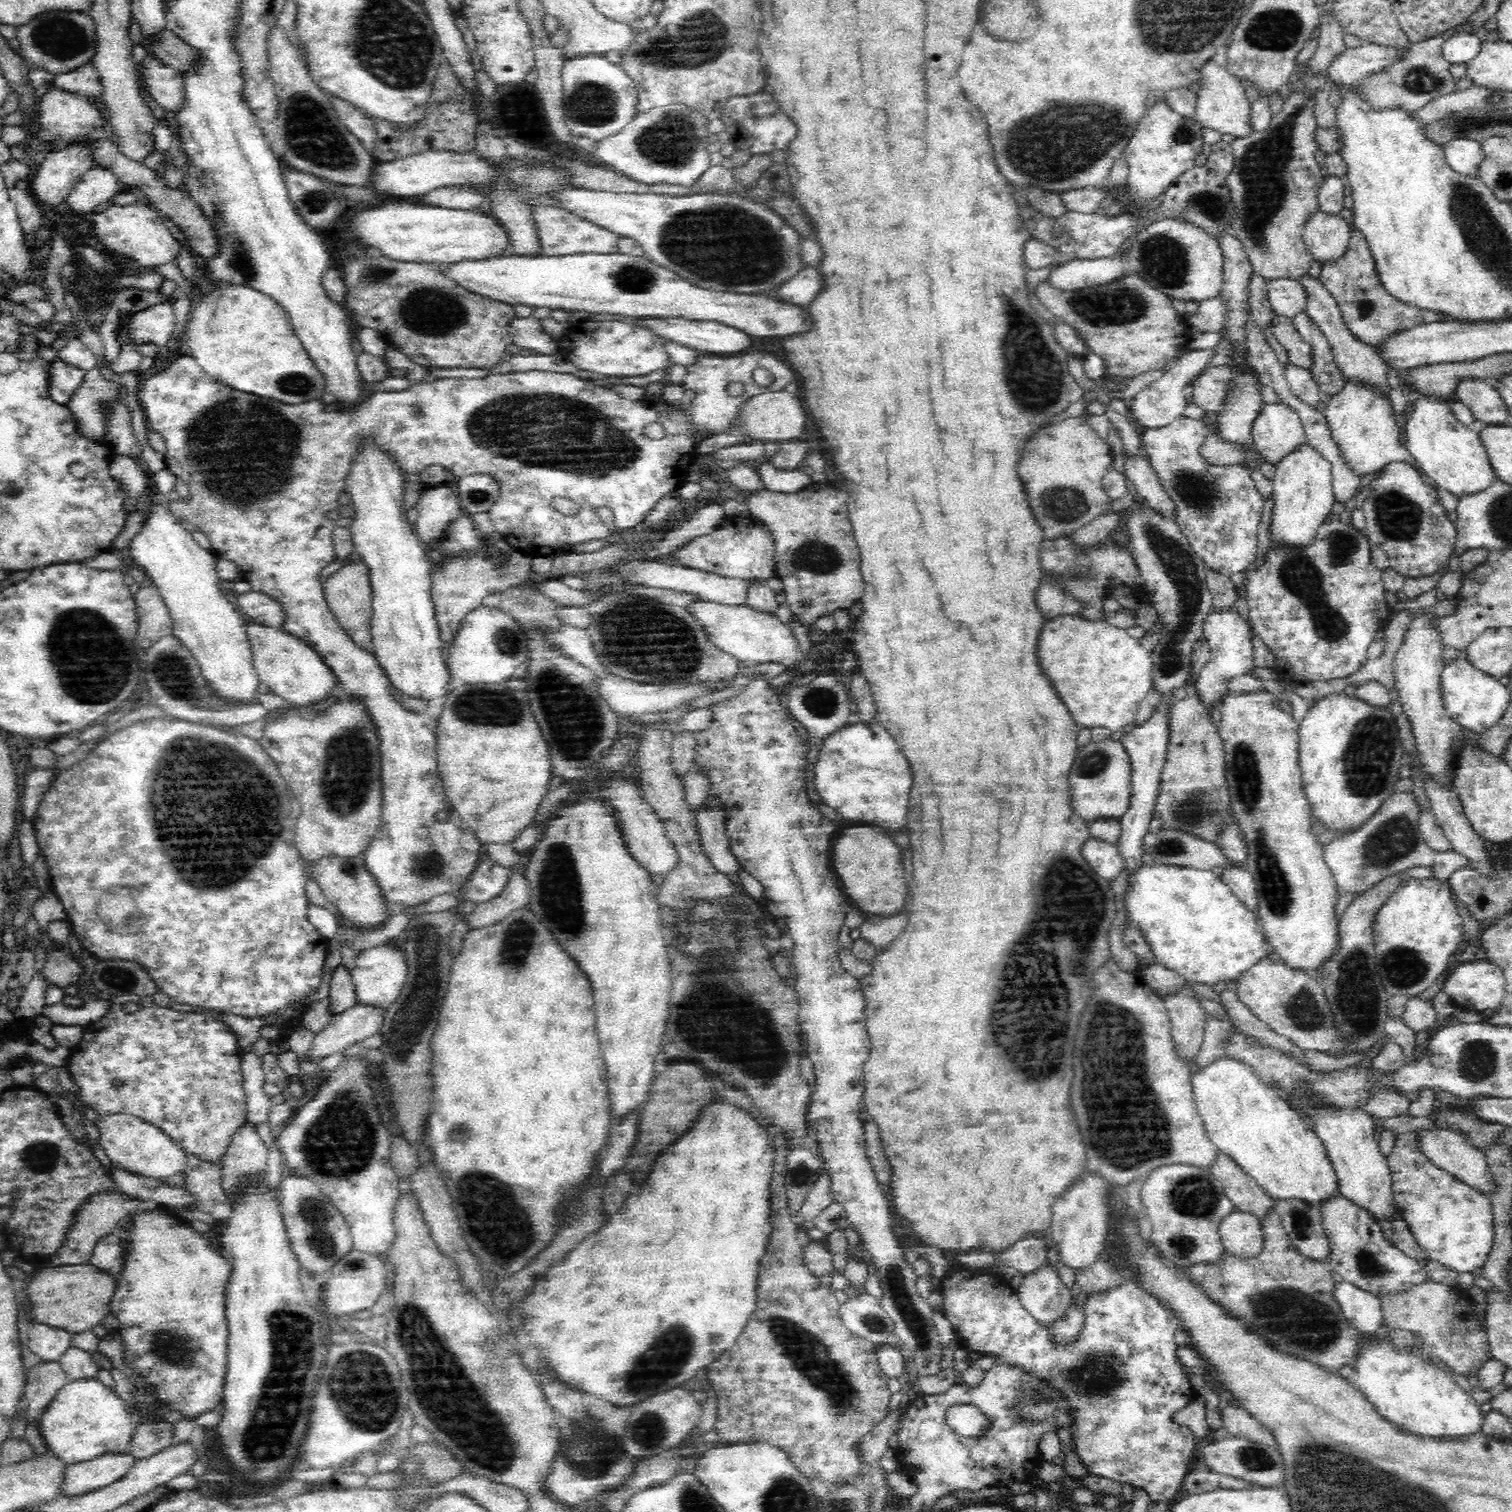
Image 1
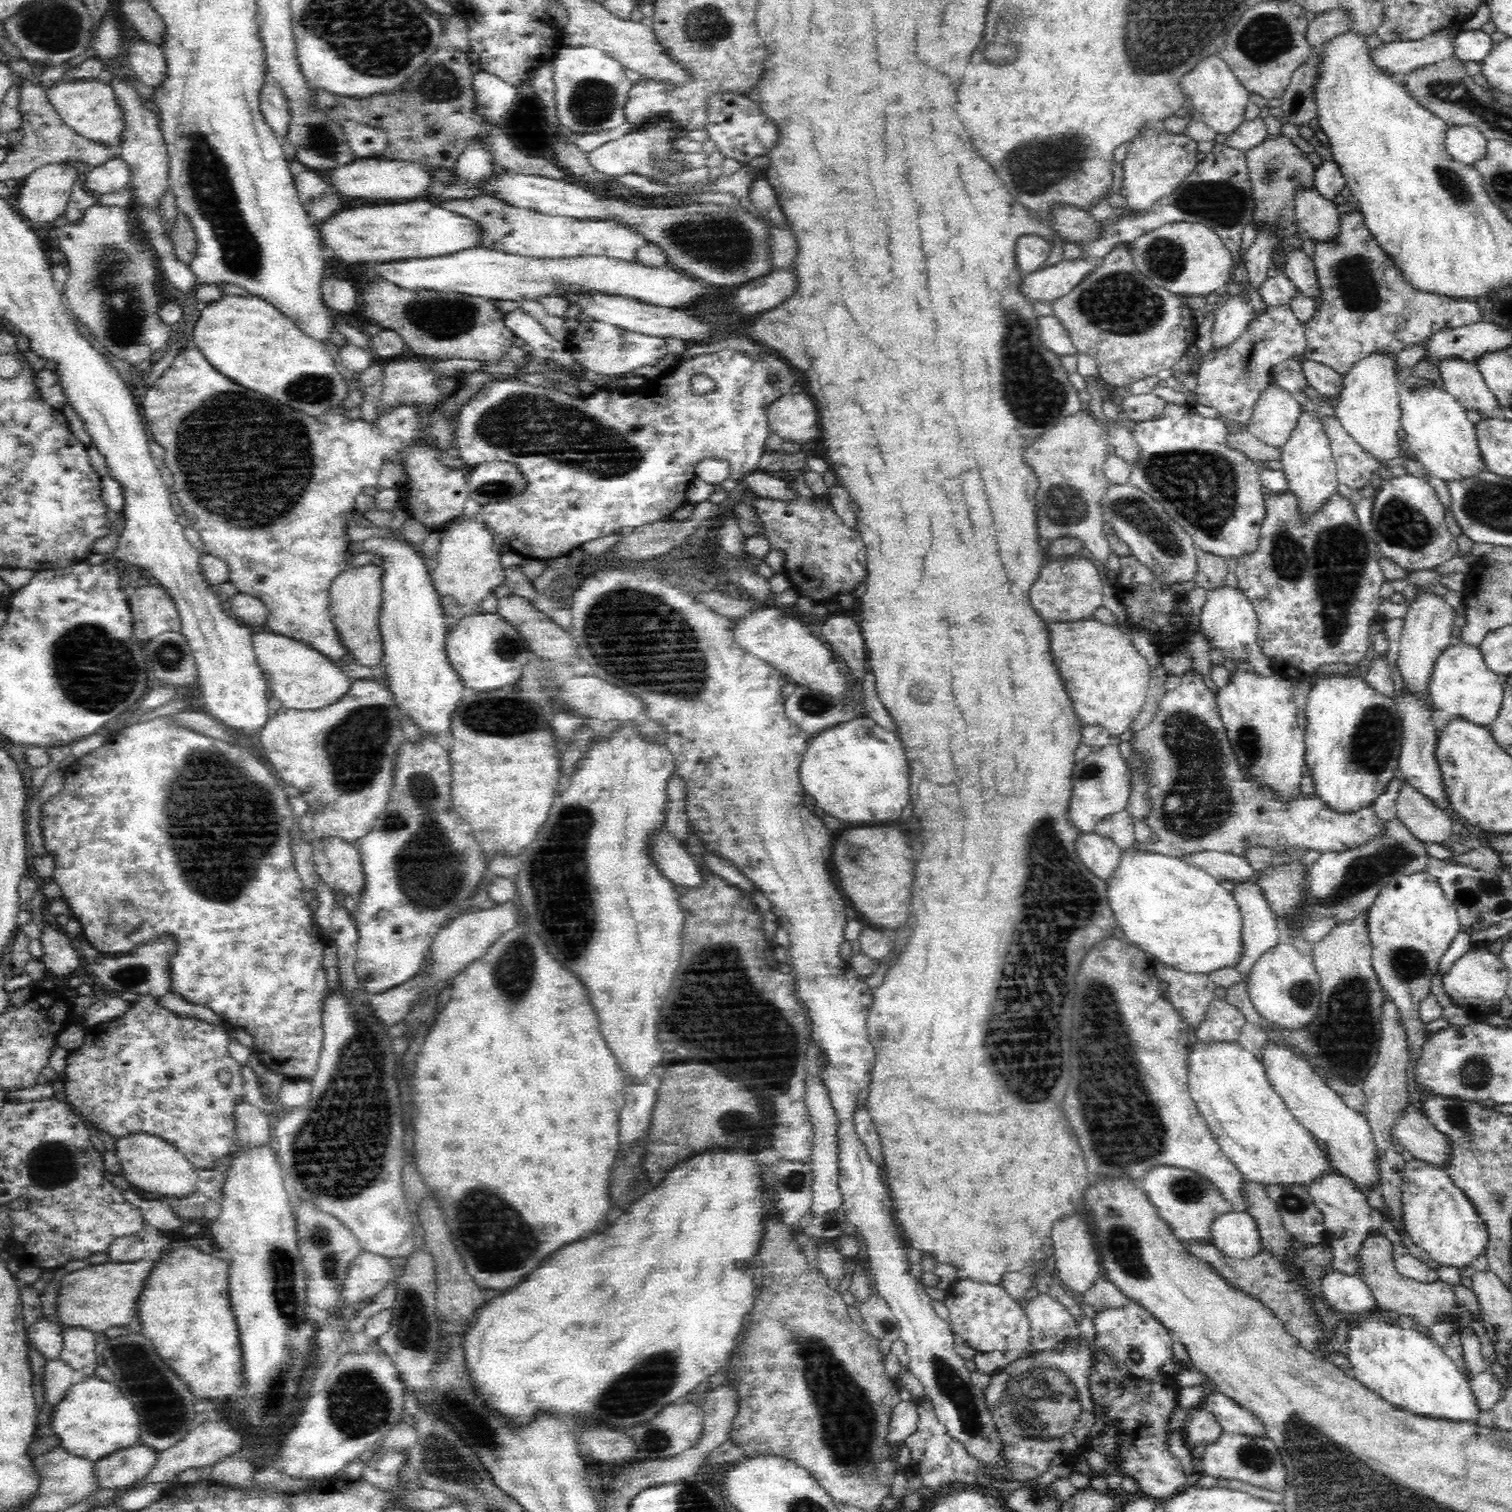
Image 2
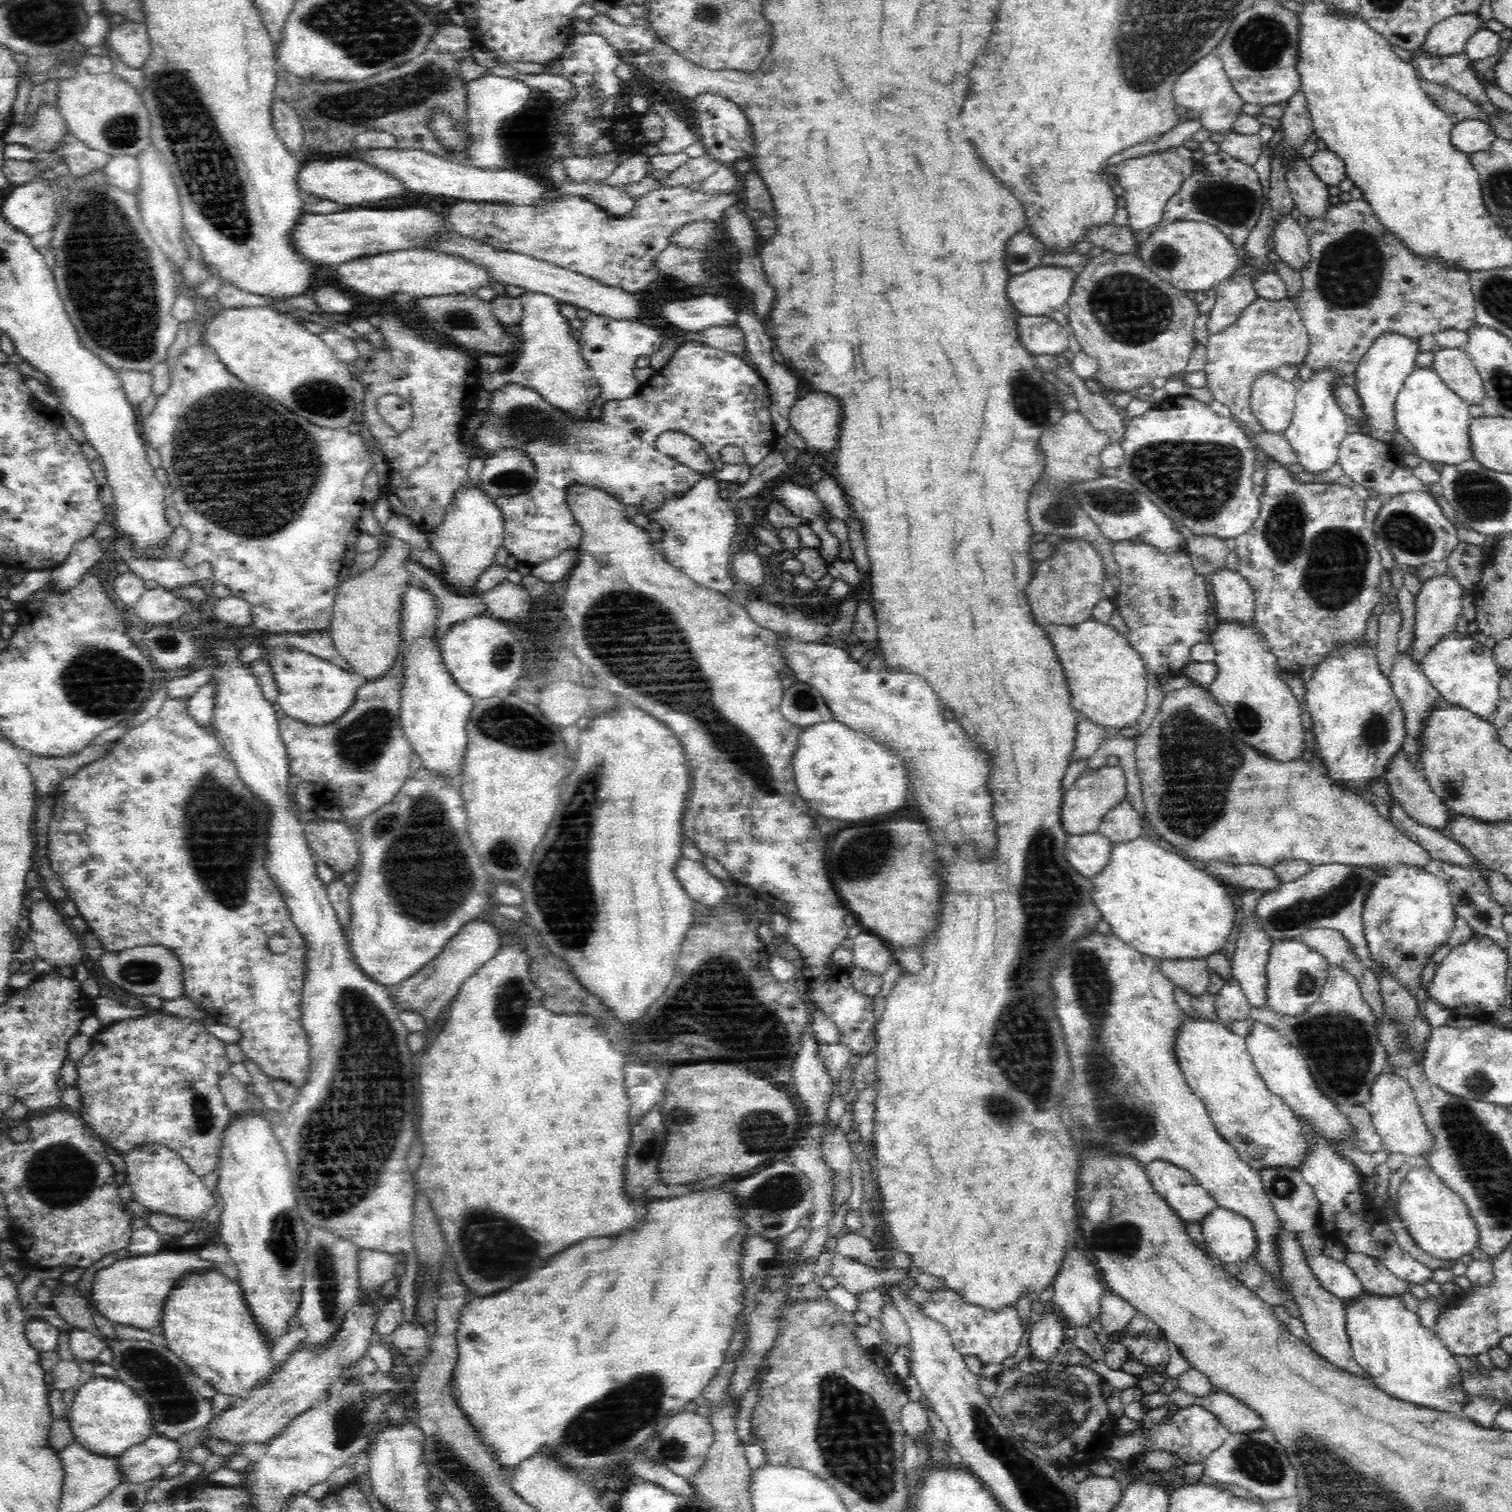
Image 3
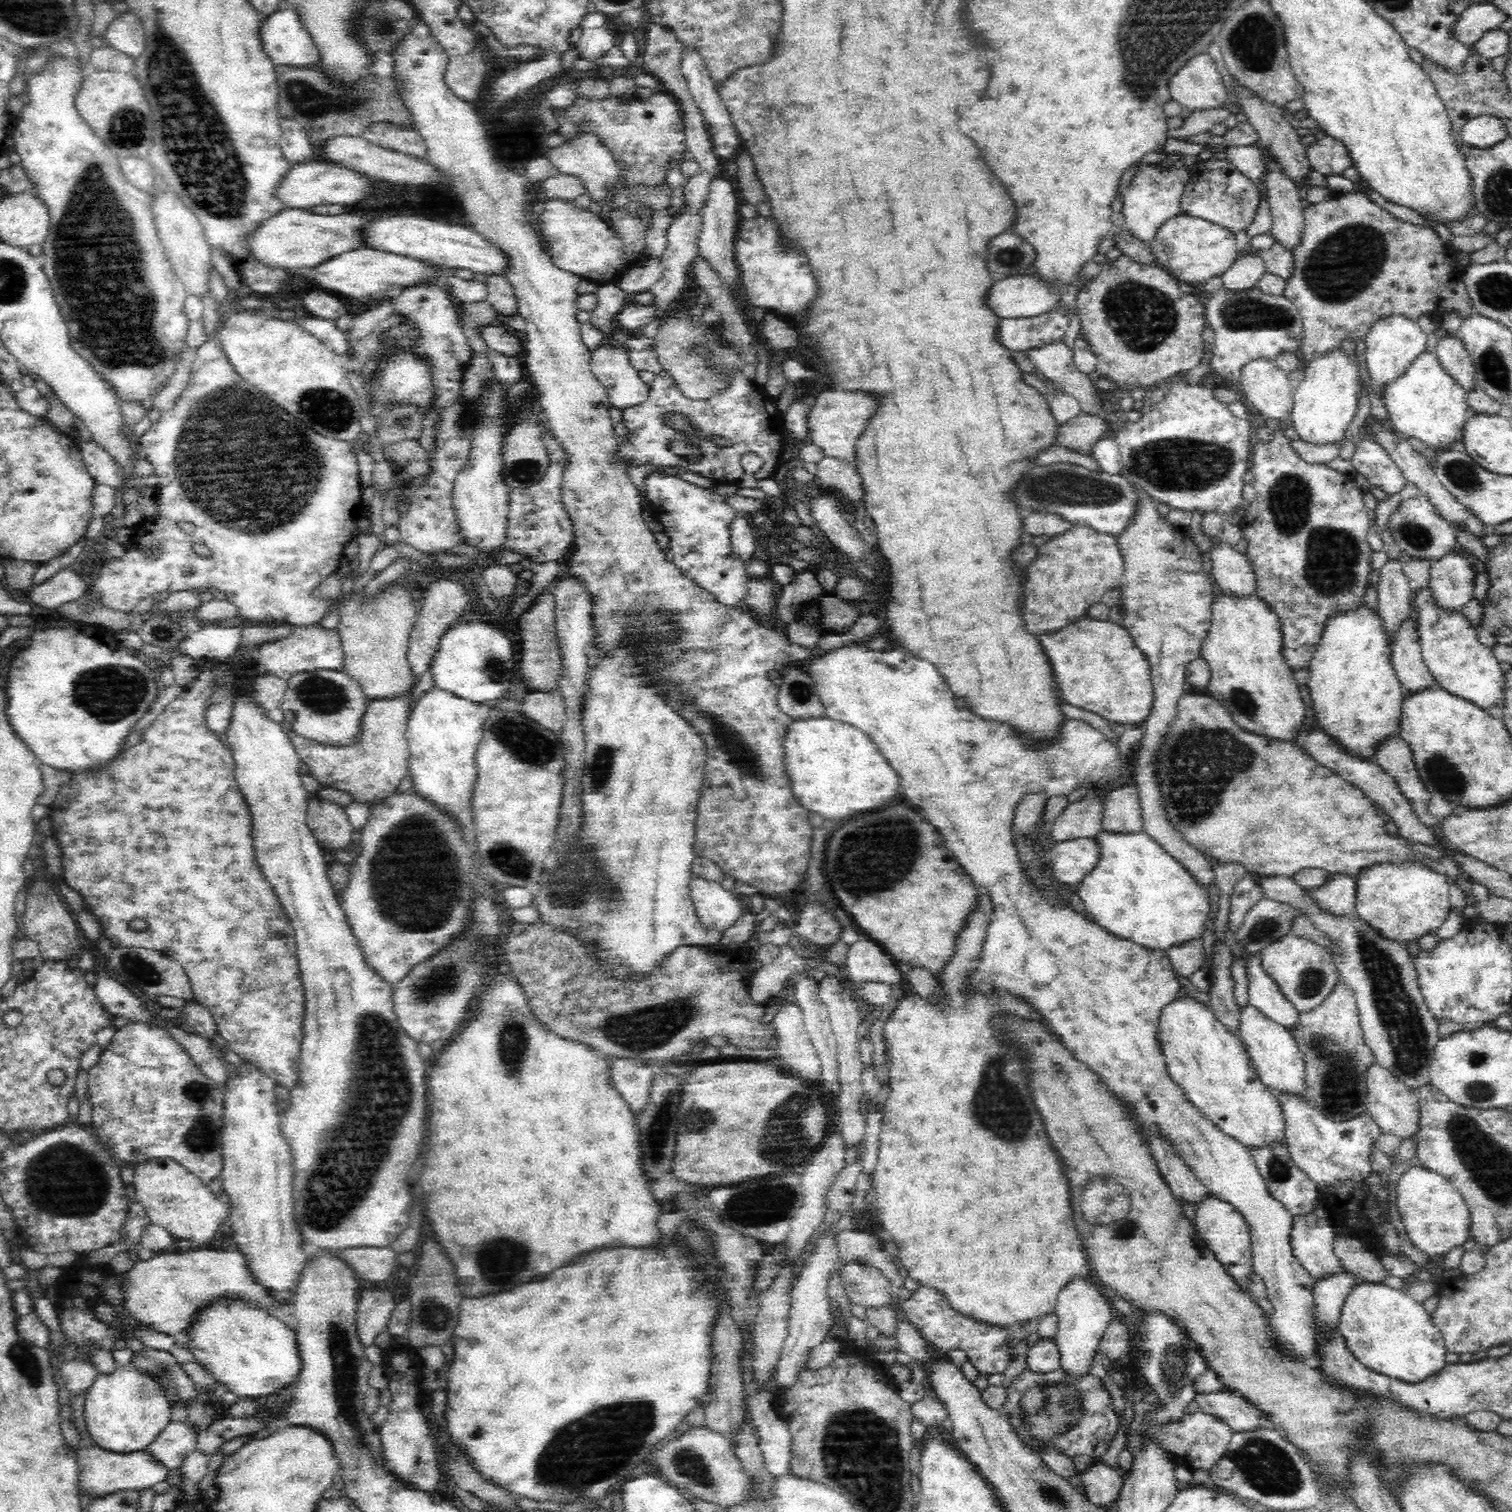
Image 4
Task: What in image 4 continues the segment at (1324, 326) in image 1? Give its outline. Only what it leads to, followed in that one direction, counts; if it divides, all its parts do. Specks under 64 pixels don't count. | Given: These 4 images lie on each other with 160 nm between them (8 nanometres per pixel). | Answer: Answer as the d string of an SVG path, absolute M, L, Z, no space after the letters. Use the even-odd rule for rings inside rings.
M1263 147L1262 158L1267 166L1264 184L1272 215L1269 233L1275 243L1294 252L1304 241L1304 208L1300 204L1299 188L1282 174L1281 168Z

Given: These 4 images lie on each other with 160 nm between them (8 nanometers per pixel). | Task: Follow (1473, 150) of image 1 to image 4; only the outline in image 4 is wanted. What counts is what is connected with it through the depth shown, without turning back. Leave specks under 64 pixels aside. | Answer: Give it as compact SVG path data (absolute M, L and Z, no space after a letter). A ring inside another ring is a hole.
M1480 115L1468 119L1468 122L1462 125L1458 134L1459 143L1472 149L1487 149L1508 137L1506 129L1500 117Z

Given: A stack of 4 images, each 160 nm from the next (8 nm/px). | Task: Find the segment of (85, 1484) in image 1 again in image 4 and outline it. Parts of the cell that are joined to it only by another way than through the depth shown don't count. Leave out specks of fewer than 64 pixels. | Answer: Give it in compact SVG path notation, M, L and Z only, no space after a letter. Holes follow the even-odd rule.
M171 1421L143 1452L166 1470L174 1470L195 1450L196 1437L196 1431L190 1424Z

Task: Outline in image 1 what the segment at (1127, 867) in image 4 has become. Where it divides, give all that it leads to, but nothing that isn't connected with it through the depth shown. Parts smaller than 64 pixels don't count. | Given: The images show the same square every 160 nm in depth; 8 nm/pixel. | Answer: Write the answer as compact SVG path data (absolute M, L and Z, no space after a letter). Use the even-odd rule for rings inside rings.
M1148 860L1136 876L1129 878L1124 900L1128 918L1142 927L1158 962L1181 974L1187 982L1212 988L1216 984L1234 985L1252 966L1271 956L1269 940L1257 913L1248 910L1212 870L1168 866Z

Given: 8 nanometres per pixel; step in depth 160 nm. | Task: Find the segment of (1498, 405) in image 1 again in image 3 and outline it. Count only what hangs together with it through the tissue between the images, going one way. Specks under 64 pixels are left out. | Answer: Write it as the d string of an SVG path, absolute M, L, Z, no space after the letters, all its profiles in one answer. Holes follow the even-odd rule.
M1441 342L1432 368L1466 404L1480 406L1487 398L1482 377L1464 347L1452 349Z

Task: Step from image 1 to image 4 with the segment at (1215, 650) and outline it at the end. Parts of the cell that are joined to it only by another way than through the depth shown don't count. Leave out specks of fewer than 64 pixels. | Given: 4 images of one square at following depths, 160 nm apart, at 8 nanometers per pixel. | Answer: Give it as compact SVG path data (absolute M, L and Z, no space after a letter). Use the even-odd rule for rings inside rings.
M1226 543L1216 544L1206 563L1225 597L1248 598L1255 594L1255 574L1244 553Z

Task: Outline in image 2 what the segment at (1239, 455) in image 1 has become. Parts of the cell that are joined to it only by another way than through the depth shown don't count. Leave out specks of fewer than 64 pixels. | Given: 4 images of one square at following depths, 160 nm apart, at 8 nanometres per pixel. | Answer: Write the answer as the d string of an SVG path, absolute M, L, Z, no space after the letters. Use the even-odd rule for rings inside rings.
M1246 428L1236 432L1236 434L1228 433L1225 443L1228 448L1241 452L1248 460L1259 463L1262 466L1269 460L1279 460L1281 455L1281 449L1273 449L1271 446L1266 446Z

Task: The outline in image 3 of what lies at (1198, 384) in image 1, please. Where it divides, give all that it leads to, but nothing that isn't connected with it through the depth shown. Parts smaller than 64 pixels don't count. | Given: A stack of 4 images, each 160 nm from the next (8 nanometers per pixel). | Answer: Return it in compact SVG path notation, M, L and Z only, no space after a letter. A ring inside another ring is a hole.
M1258 297L1234 326L1220 334L1210 334L1208 338L1208 360L1203 371L1212 400L1222 402L1230 410L1231 418L1252 432L1265 431L1251 411L1252 384L1262 374L1277 374L1280 366L1305 363L1309 342L1307 328L1294 300L1286 297L1271 301Z

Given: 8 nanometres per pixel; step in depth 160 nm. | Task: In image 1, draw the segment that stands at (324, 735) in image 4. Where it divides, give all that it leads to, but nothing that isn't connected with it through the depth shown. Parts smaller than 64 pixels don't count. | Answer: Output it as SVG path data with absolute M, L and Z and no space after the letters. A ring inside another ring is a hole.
M245 618L245 633L253 654L253 665L259 682L266 684L270 691L282 697L285 703L298 706L314 703L325 694L337 690L337 680L317 652L314 652L301 638L283 631L279 627Z

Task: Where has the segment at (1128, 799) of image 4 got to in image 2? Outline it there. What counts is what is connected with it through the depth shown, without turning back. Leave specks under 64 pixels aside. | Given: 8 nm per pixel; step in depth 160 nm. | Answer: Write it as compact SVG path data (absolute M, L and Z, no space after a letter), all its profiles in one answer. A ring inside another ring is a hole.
M1125 811L1110 814L1104 817L1095 827L1093 832L1112 843L1118 845L1123 851L1133 847L1135 841L1135 825L1130 815Z

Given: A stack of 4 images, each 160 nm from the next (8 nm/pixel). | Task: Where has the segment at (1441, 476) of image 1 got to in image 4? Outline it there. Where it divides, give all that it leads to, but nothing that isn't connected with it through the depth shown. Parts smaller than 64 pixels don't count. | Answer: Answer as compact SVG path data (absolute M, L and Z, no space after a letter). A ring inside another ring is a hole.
M1426 350L1416 361L1384 390L1384 402L1389 414L1390 424L1396 432L1406 438L1418 438L1428 450L1437 454L1453 450L1454 444L1462 448L1464 426L1468 419L1468 395L1444 372L1438 363L1435 352Z

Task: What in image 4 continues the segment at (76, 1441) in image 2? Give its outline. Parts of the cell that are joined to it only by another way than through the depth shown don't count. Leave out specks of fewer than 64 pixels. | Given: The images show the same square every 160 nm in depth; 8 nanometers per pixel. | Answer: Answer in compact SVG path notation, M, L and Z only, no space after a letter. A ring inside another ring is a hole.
M118 1366L114 1372L99 1372L85 1392L84 1422L90 1438L101 1449L113 1453L134 1453L144 1450L161 1430L171 1422L169 1402L149 1374L128 1366Z

